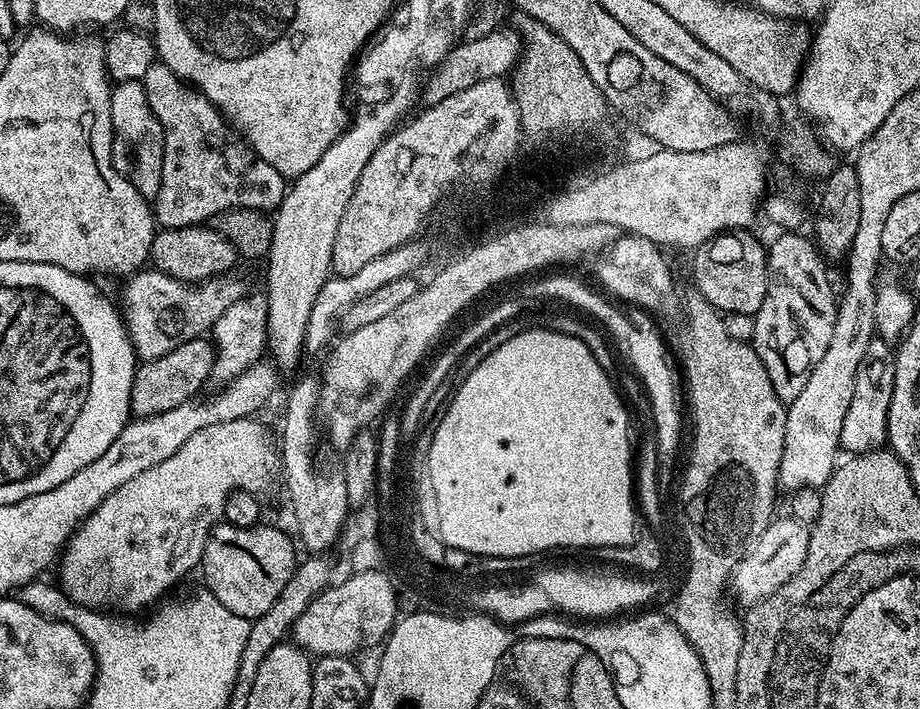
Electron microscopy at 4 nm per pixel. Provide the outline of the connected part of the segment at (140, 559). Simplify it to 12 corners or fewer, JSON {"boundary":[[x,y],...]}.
{"boundary":[[256,418],[214,422],[72,533],[58,584],[155,605],[228,495],[278,480]]}

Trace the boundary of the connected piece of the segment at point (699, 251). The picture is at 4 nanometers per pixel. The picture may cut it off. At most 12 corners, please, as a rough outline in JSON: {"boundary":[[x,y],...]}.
{"boundary":[[748,230],[691,253],[695,291],[721,314],[755,317],[768,253]]}

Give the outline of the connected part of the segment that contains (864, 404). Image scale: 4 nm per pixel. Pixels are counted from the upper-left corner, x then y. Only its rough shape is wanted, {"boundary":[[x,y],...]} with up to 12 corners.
{"boundary":[[873,338],[854,378],[841,445],[875,452],[888,438],[894,348]]}

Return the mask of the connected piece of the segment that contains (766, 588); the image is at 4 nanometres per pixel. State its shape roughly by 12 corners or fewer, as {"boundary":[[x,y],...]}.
{"boundary":[[773,519],[732,571],[751,606],[802,570],[809,529]]}

